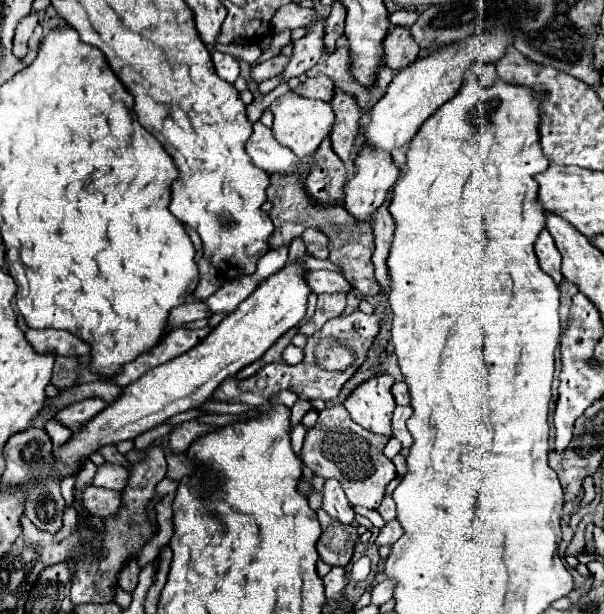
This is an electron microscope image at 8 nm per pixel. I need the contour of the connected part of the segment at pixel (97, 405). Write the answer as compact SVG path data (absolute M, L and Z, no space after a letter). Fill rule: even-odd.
M87 398L87 400L81 400L81 402L65 406L53 418L61 420L61 424L65 424L71 432L77 432L77 428L81 428L95 414L99 414L105 406L107 404L103 400L99 400L99 398Z

